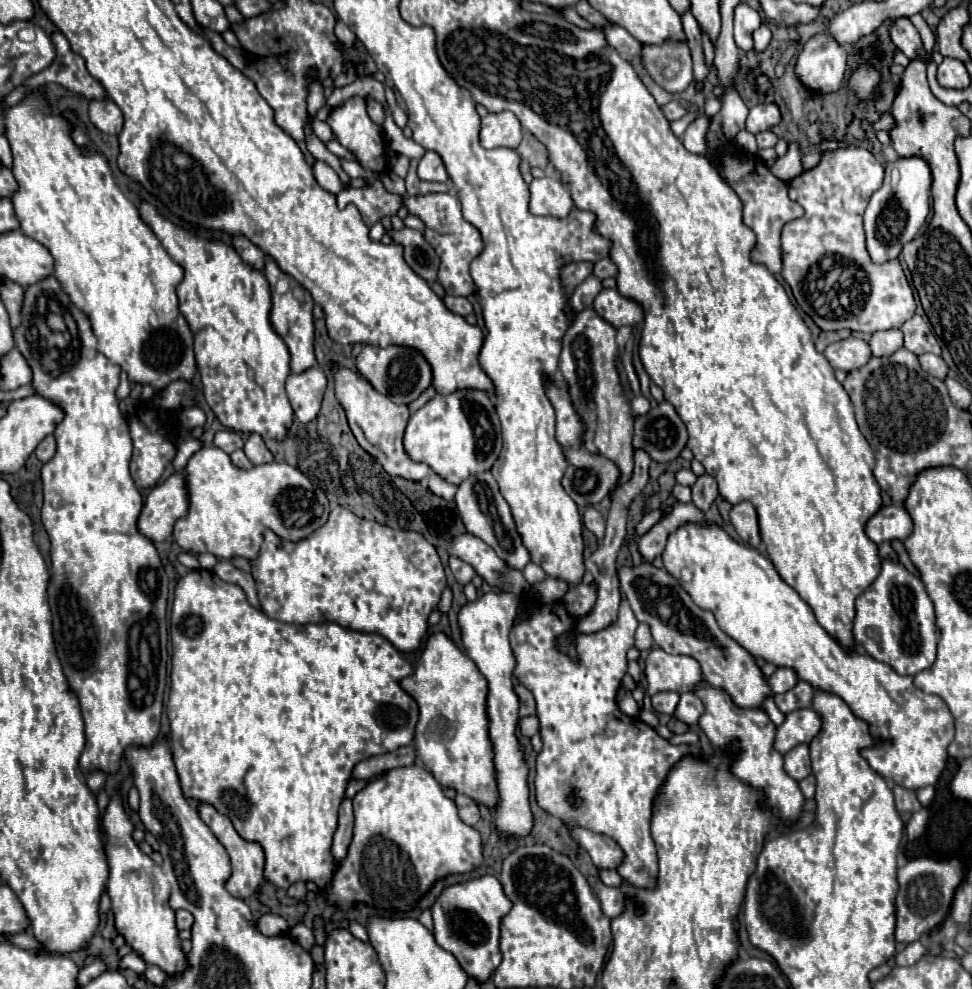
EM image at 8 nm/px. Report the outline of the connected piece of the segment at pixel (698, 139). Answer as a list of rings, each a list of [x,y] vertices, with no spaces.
[[[701,114],[695,122],[691,122],[691,126],[687,128],[685,136],[683,136],[683,144],[689,152],[695,152],[695,154],[705,154],[709,158],[713,158],[713,154],[707,150],[705,146],[705,132],[707,132],[707,126],[709,126],[709,118],[705,114]]]

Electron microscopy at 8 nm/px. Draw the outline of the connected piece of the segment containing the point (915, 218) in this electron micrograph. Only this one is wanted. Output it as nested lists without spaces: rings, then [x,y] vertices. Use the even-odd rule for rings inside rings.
[[[897,158],[885,164],[883,186],[873,192],[869,206],[865,210],[865,234],[867,234],[867,252],[873,262],[893,260],[901,254],[901,248],[917,236],[925,224],[931,210],[931,168],[919,158]]]

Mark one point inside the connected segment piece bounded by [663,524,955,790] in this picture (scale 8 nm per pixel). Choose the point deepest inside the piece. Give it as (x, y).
(911, 729)

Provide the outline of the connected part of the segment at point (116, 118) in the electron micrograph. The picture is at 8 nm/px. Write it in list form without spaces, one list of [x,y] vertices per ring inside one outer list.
[[[93,100],[89,104],[89,118],[105,134],[119,134],[123,130],[123,114],[113,100]]]

